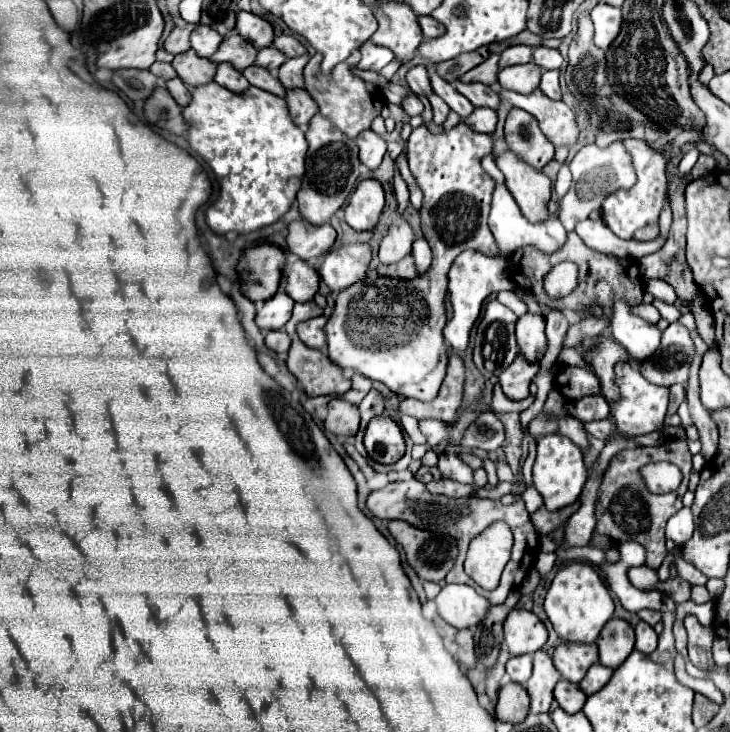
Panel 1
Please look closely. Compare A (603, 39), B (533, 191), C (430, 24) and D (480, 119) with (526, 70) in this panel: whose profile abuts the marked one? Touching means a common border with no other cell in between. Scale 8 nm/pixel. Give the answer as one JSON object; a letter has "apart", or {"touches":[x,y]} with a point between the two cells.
{"A":"apart","B":"apart","C":"apart","D":"apart"}

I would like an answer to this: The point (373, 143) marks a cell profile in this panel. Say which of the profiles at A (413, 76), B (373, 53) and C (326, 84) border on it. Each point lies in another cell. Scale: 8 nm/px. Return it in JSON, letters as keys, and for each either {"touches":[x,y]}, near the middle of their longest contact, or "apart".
{"A":"apart","B":"apart","C":{"touches":[361,132]}}

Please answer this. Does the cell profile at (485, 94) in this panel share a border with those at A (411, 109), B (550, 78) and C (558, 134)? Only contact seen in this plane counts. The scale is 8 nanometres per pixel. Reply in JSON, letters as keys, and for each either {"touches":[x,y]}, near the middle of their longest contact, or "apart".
{"A":"apart","B":"apart","C":{"touches":[498,94]}}

